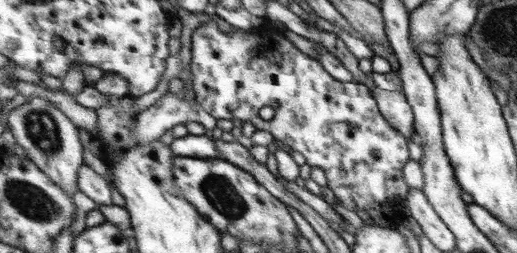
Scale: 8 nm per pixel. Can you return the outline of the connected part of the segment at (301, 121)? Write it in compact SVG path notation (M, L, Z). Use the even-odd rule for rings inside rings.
M208 20L192 33L190 67L197 103L216 119L250 121L258 131L270 132L276 140L302 153L308 165L312 168L320 167L325 172L327 186L334 192L338 205L355 212L357 209L366 211L368 207L374 207L391 216L396 205L401 205L406 199L409 188L402 177L402 170L408 163L406 139L396 129L392 129L378 111L376 100L366 85L332 79L317 59L304 55L288 39L284 39L276 25L267 22L260 29L264 31L224 33L214 21ZM262 59L280 65L260 65ZM266 105L274 109L274 116L268 121L258 114L260 108Z

